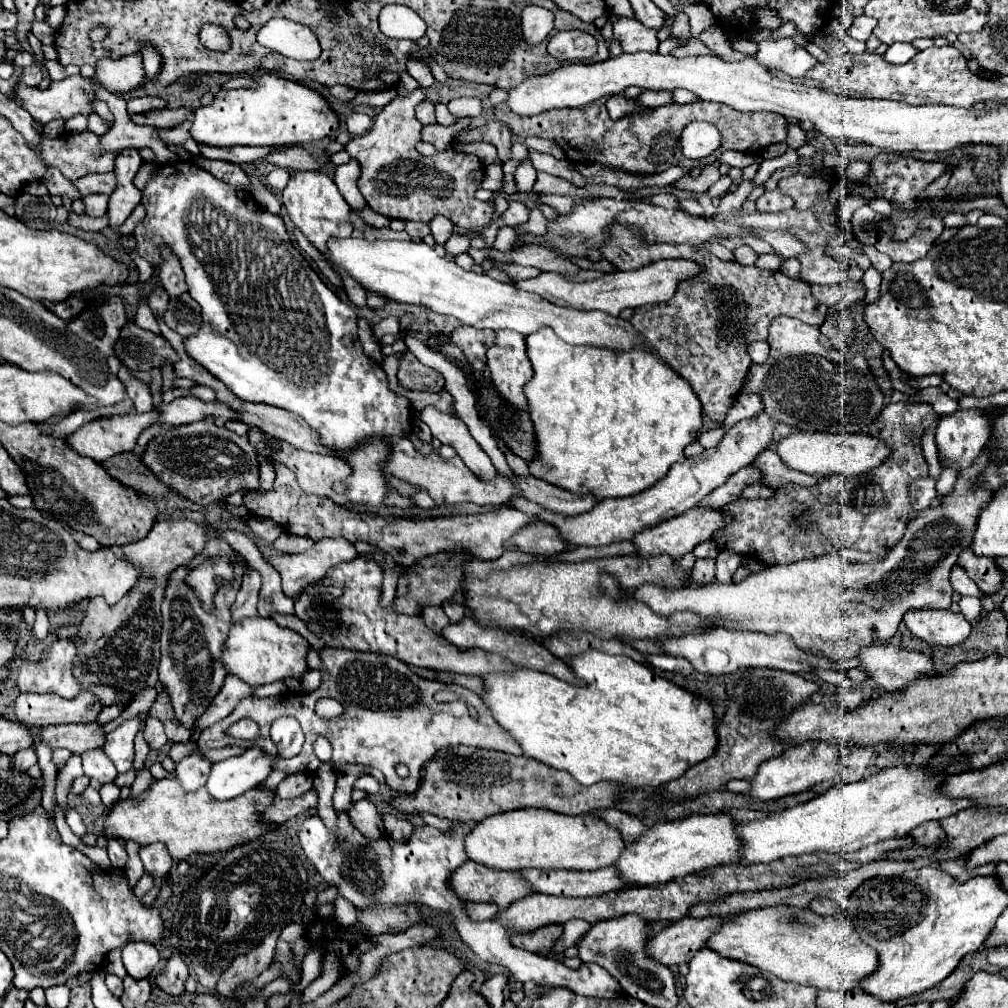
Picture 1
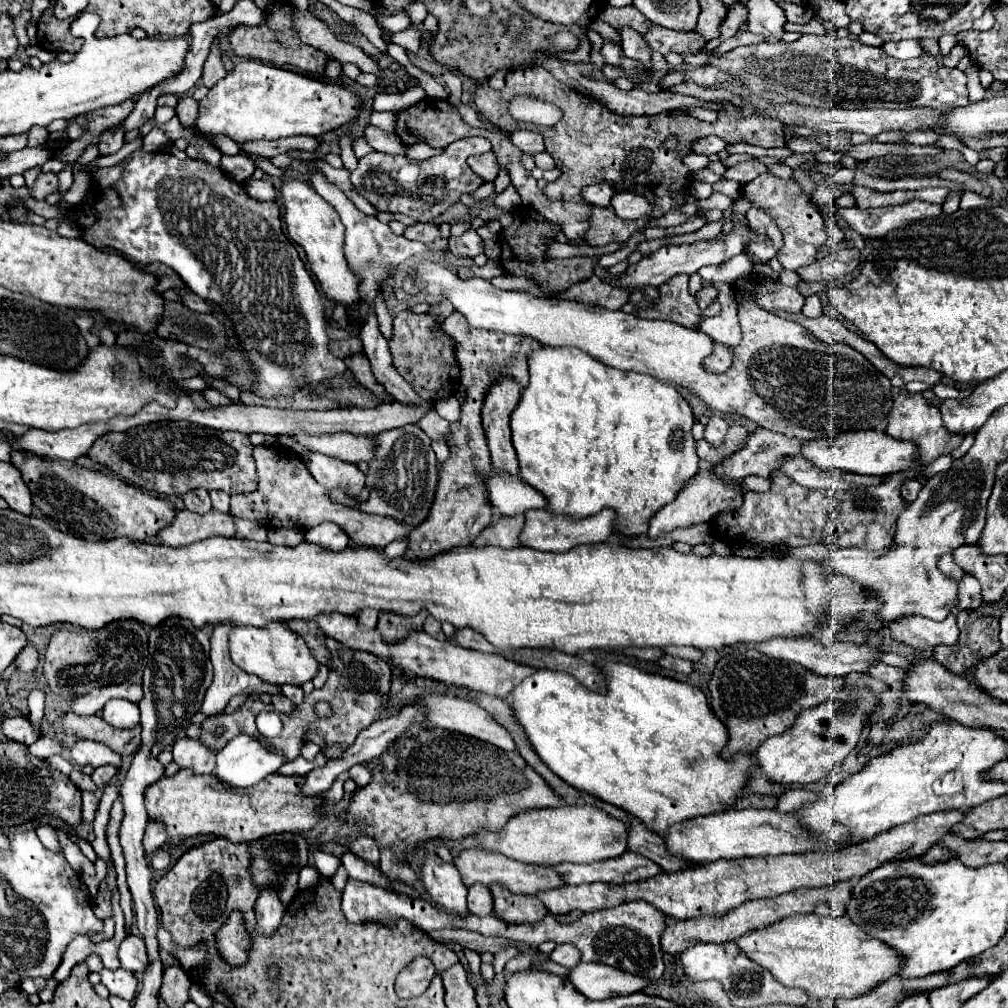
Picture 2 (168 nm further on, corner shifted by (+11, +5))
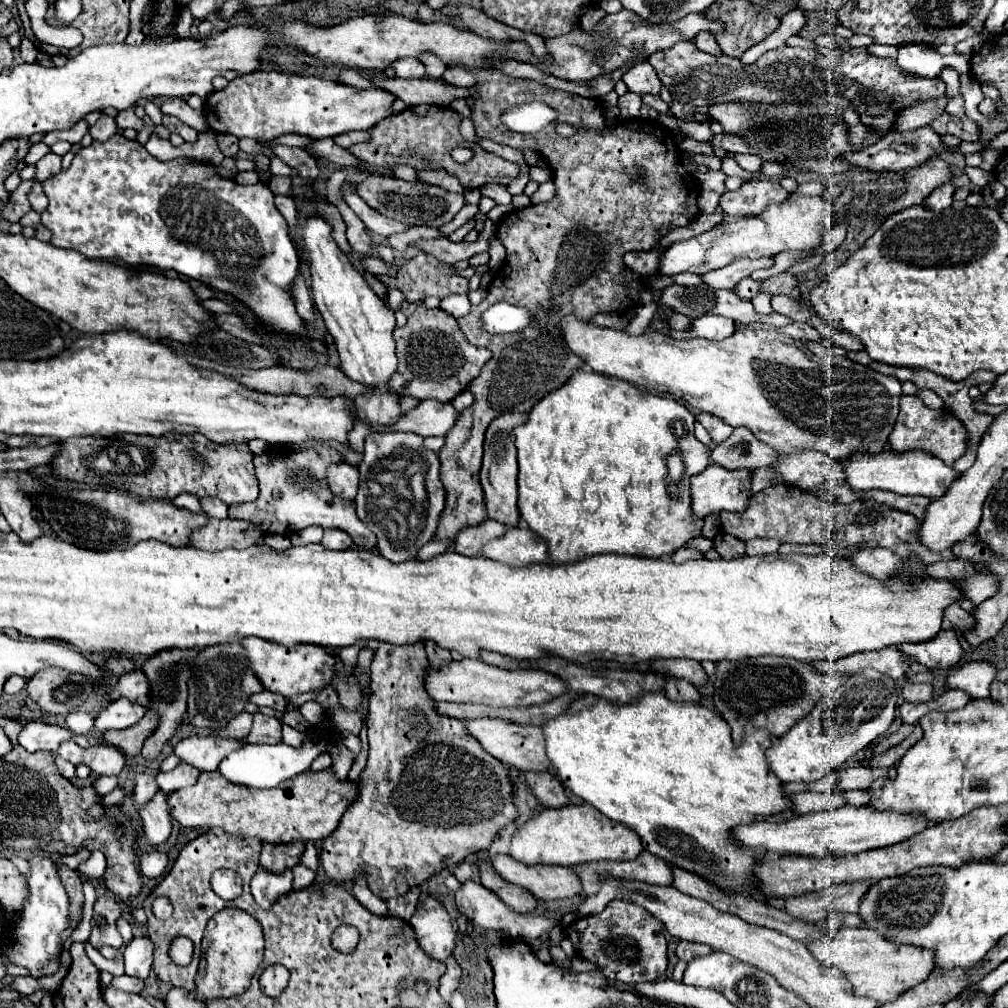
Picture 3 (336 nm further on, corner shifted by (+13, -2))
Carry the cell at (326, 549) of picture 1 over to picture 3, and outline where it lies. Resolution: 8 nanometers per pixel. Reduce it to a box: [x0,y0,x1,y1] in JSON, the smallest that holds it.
[321,529,353,549]

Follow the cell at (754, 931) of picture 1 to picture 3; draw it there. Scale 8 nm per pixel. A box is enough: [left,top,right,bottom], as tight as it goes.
[809,927,935,1005]

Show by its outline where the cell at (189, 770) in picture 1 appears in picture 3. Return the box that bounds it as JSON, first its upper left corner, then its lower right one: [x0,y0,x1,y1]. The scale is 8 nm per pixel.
[173,735,241,771]

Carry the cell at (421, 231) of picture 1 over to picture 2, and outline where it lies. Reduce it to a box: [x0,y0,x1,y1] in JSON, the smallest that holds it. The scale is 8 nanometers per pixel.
[403,224,439,242]

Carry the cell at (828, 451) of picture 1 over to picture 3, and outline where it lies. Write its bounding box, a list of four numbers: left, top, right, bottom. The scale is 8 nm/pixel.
[845,451,961,499]

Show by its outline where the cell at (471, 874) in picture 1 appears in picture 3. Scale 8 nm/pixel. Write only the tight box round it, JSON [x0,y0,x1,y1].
[487,824,583,899]

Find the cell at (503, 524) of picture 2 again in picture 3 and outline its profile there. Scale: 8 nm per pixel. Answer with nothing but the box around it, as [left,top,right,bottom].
[455,519,505,557]

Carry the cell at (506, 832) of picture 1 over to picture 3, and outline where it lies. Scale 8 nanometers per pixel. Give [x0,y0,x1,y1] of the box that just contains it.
[511,805,643,865]

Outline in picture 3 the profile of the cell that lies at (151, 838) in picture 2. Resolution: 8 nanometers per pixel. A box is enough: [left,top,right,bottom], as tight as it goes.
[139,791,171,847]

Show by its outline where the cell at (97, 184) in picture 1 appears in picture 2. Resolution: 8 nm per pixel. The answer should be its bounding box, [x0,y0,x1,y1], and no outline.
[31,174,59,200]

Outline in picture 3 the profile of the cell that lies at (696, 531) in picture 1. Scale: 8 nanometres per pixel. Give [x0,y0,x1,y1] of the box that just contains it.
[691,465,749,517]

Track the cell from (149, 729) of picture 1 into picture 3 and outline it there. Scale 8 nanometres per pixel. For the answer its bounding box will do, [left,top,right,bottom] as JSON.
[105,711,159,755]

